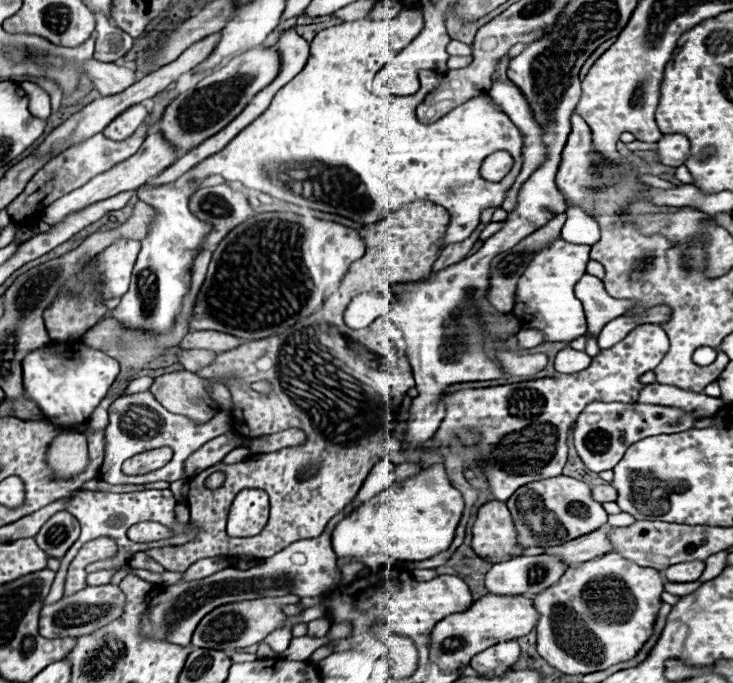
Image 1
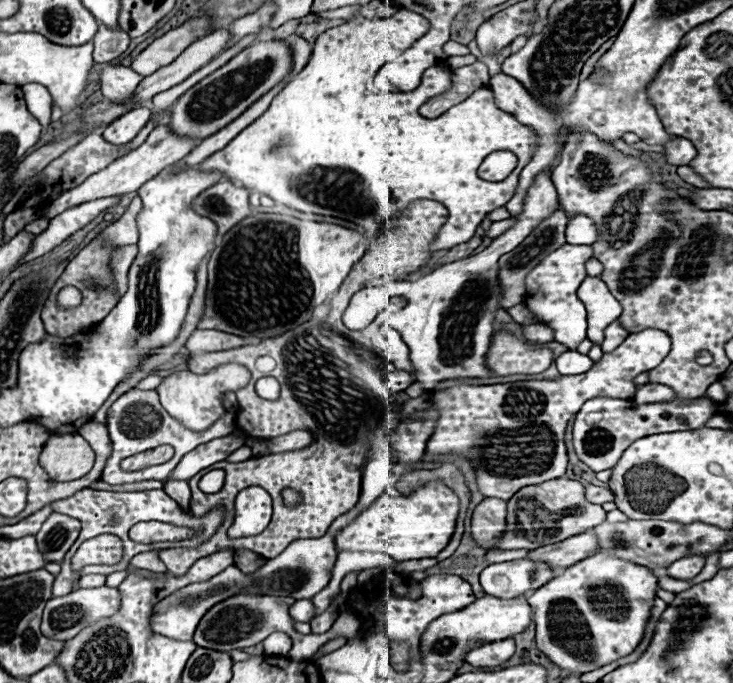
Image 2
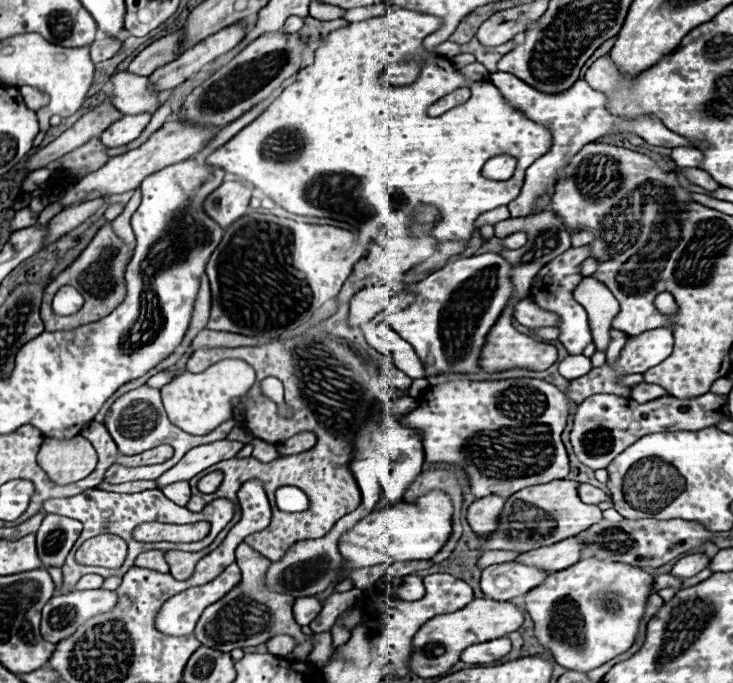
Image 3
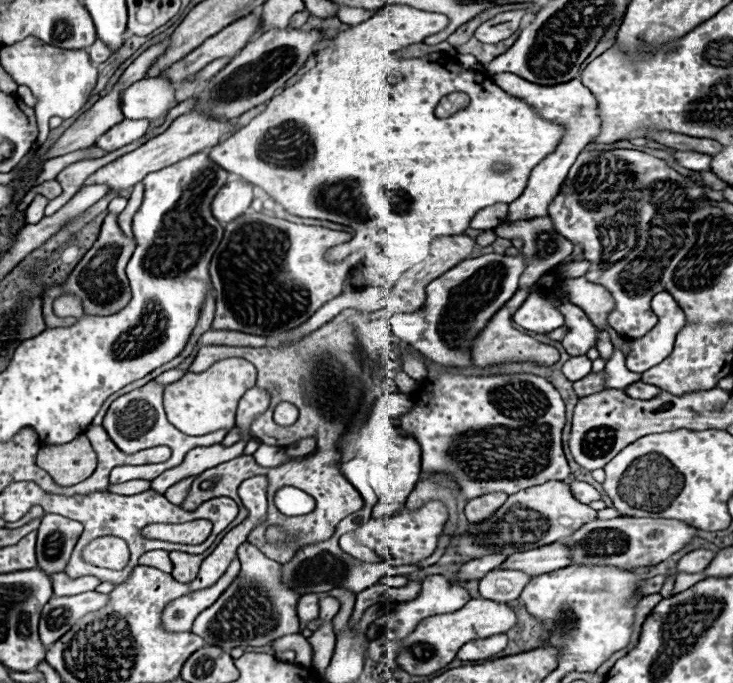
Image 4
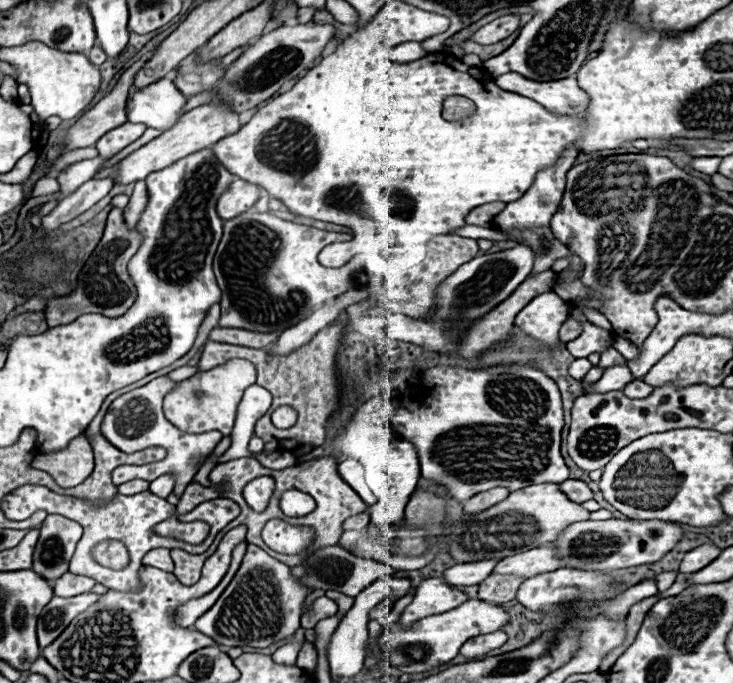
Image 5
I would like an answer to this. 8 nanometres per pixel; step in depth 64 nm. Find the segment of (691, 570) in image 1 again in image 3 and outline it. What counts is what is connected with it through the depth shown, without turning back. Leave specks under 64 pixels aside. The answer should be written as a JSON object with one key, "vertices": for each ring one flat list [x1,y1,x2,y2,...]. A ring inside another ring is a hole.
{"vertices":[[690,554,690,556,680,558,680,560,674,564,672,574,678,576,678,578,688,578,688,576,694,576,694,574,698,574,700,570,704,570,708,564,710,564,710,558,708,558,706,554]]}

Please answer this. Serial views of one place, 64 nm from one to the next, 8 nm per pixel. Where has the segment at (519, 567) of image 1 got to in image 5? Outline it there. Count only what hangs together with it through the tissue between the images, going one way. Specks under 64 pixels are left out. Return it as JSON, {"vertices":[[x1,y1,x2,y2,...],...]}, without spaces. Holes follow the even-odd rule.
{"vertices":[[488,576,482,582,482,594,478,592,478,600,502,604,508,600,514,600,516,588,520,586,520,576]]}

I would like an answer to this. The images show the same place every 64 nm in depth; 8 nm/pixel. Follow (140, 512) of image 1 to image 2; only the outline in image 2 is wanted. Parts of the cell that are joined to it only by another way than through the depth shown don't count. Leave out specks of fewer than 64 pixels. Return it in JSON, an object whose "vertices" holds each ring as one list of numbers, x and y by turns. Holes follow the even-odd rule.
{"vertices":[[86,488,84,492,76,492,76,496,70,496,70,498,64,498,64,500,56,500,52,504,48,504,54,512,60,512,60,514,66,514,66,516,72,516,72,518,78,518,82,522,82,532,76,540,76,544,68,550,68,556,62,560,62,572,56,576,56,582,54,582,54,596,64,596,68,592,72,592,72,586,74,586,74,580,76,576,84,576,84,574,112,574,112,572,122,572,130,566,130,560,140,554,140,552,148,552,148,550,164,550,164,548,172,548,174,542,154,542,154,544,138,544,138,542,132,542,128,538,128,530,138,524,138,522,150,522,150,520,156,520,156,522,166,522,166,524,176,524,176,526,188,526,188,528,202,528,202,532,196,536,196,538,190,538,190,540,184,540,180,542,180,548,194,548,194,546,200,546,202,542,206,542,208,538,212,538,216,534,216,530,220,528,220,524,224,522,224,516,226,516,226,510,224,508,212,508,208,514,204,516,192,516,190,512,184,512,164,490,144,490,144,492,106,492,106,490,92,490,92,488],[100,534,114,534,118,536,122,542,124,542,124,560,116,566,84,566,82,570,74,572,72,570,72,556,74,556,74,550,78,550,78,546,88,540,88,538,94,538,94,536,100,536]]}

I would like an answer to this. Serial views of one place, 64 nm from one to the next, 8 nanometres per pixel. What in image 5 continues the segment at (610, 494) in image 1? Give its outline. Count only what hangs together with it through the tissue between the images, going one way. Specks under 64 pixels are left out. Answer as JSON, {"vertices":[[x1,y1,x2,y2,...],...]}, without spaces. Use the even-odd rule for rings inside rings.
{"vertices":[[566,480,560,484,560,490,572,500,572,502,586,502,586,500,592,500,592,490,586,486,586,482,582,480]]}

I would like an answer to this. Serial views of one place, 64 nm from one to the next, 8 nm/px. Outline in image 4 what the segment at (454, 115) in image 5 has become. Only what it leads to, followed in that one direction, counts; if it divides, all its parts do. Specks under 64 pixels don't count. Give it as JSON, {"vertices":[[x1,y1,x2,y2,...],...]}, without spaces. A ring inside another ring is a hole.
{"vertices":[[458,92,458,94,448,94,448,96,444,96,444,100,440,100,440,104,438,104,438,108,436,108,436,114,438,114,440,118,450,118,452,114,456,114,456,112,462,110,464,106,468,106,468,102,470,102,470,98,468,98,466,94,462,94,462,92]]}

